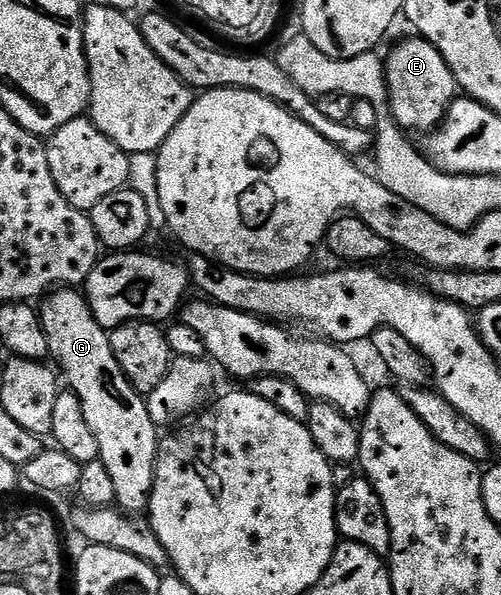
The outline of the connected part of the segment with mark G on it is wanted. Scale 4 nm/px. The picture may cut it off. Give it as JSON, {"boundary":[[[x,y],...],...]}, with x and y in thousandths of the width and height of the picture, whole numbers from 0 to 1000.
{"boundary":[[[146,482],[116,484],[80,508],[78,524],[104,605],[114,605],[112,618],[126,634],[130,625],[130,634],[138,639],[136,652],[162,672],[166,704],[174,704],[174,718],[182,718],[190,745],[198,745],[198,773],[206,785],[214,785],[214,798],[222,798],[222,812],[230,818],[232,854],[259,866],[287,864],[295,857],[297,829],[305,822],[317,746],[317,716],[295,694],[291,669],[273,661],[269,650],[261,650],[253,630],[246,630],[222,590],[218,560],[192,539],[168,491]]]}

